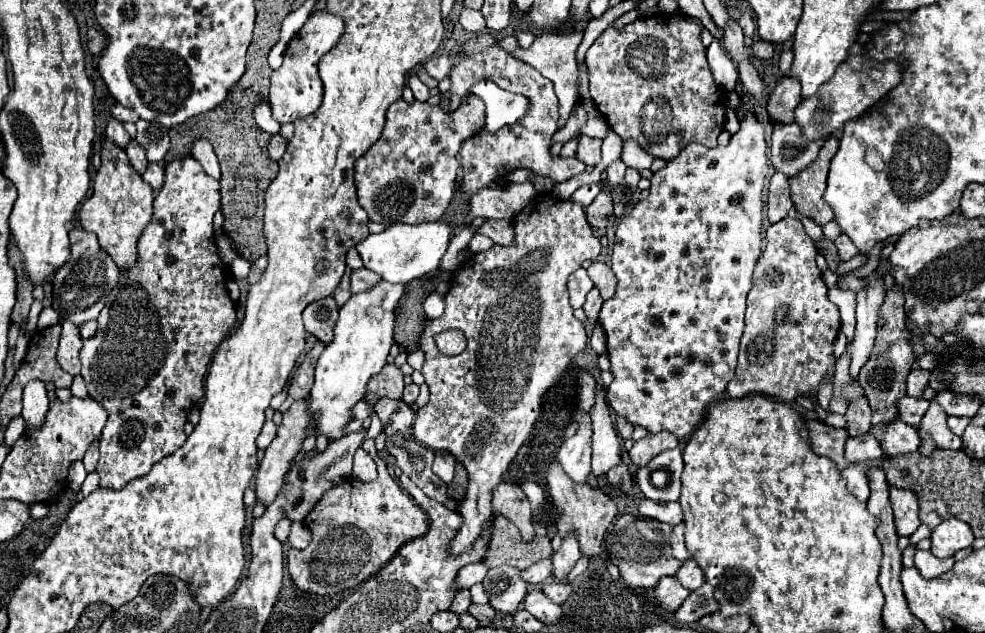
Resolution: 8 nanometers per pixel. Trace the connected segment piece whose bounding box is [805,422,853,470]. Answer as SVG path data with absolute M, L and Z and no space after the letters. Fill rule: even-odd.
M805 422L813 452L831 458L839 470L849 468L853 462L845 462L845 442L849 438L847 430L837 430L821 422Z

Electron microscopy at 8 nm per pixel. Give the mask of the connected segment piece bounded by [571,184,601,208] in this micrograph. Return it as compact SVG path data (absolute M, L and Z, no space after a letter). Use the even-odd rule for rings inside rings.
M597 184L581 186L579 190L575 190L575 194L571 196L571 200L573 200L573 202L577 202L577 204L581 204L583 208L587 208L587 206L595 200L595 196L597 196L599 192L601 192L601 190L599 190L599 186L597 186Z

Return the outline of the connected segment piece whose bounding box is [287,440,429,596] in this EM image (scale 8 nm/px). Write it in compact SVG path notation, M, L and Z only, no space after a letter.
M365 440L363 450L377 464L377 480L361 482L347 478L339 486L327 490L305 518L305 524L313 534L311 544L305 550L289 550L287 554L289 576L303 592L325 596L353 590L369 576L377 574L405 542L427 532L427 514L397 480L387 474L385 462L377 456L373 440Z

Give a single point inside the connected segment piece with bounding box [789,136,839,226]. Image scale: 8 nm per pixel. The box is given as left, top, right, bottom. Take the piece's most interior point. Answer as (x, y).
(807, 188)

